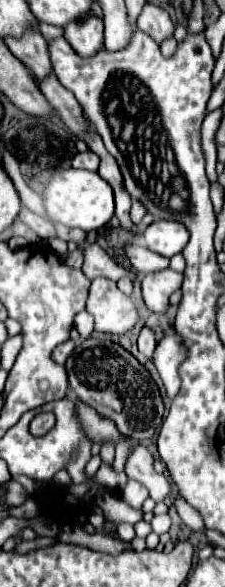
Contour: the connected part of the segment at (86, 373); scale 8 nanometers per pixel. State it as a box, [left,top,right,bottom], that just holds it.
[65,338,163,440]

